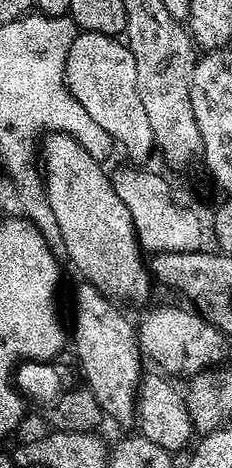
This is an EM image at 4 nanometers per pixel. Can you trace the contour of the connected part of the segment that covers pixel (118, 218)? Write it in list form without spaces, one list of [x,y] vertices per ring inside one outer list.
[[[51,131],[40,143],[40,172],[46,188],[48,205],[56,216],[56,225],[60,225],[62,238],[61,250],[66,251],[70,263],[82,274],[81,278],[100,289],[103,295],[115,301],[127,299],[130,303],[142,303],[150,295],[152,276],[144,258],[142,246],[138,244],[138,234],[132,221],[132,213],[128,213],[128,205],[116,197],[111,176],[105,171],[103,164],[84,149],[84,145],[76,142],[71,135],[59,131]]]

